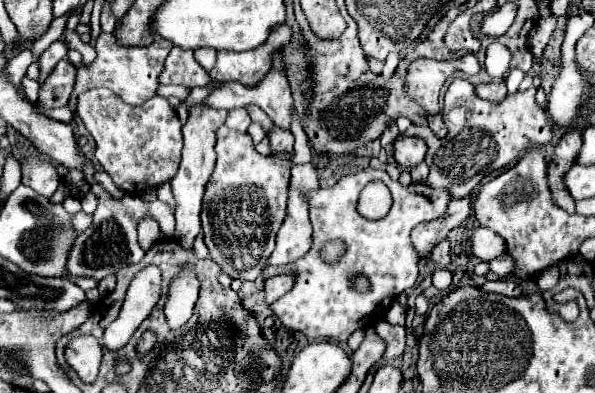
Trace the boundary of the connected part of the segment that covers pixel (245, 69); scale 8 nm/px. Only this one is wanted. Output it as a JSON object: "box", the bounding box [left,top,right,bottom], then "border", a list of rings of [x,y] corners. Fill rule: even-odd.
{"box":[209,24,291,86],"border":[[[287,24],[275,26],[267,42],[247,52],[219,50],[217,64],[209,72],[211,80],[235,80],[245,86],[255,86],[271,68],[271,56],[277,48],[283,48],[291,38],[291,28]]]}

